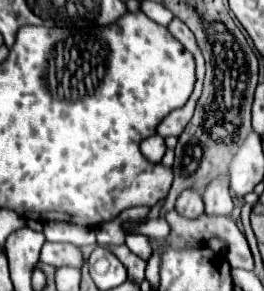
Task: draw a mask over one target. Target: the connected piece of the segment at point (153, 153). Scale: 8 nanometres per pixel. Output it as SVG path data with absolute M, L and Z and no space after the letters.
M154 134L150 138L146 138L142 144L140 144L140 150L142 154L150 160L150 162L160 162L164 152L166 152L166 146L164 146L164 138Z

